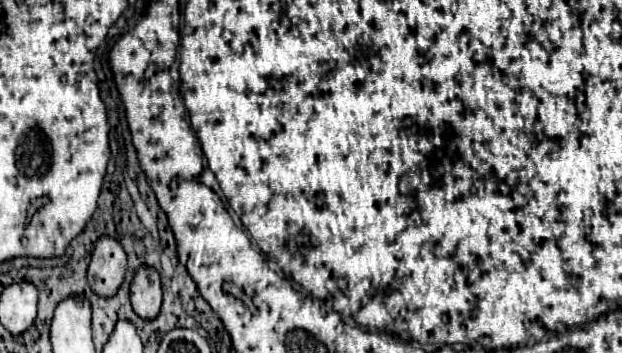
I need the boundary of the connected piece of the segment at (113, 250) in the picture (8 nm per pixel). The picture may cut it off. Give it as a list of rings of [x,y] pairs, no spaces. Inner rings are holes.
[[[109,236],[99,238],[87,272],[91,290],[103,298],[115,296],[125,278],[125,270],[127,270],[127,256],[123,246]]]

